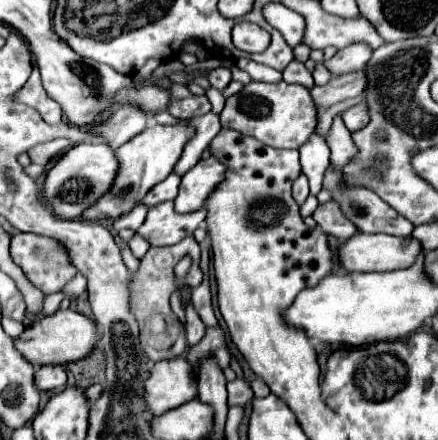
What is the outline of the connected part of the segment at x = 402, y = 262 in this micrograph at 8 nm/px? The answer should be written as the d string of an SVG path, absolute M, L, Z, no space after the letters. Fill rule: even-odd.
M354 234L352 238L344 240L338 250L336 258L346 272L388 272L412 266L416 254L420 252L418 240L410 238L396 238L388 234Z

